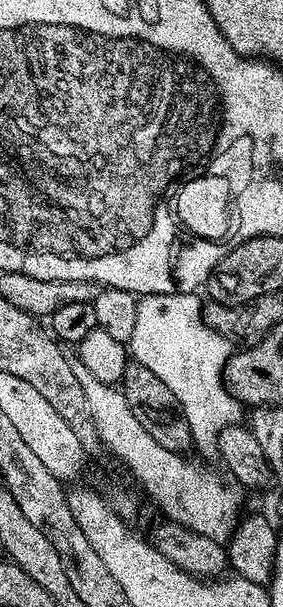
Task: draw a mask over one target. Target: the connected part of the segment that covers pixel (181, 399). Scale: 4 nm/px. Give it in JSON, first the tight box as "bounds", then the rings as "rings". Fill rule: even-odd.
{"bounds":[128,292,244,449],"rings":[[[192,292],[141,297],[128,352],[172,390],[190,427],[193,443],[213,449],[219,432],[243,419],[244,408],[224,383],[224,365],[231,358],[232,342],[206,325],[202,317],[204,300],[200,297]]]}

